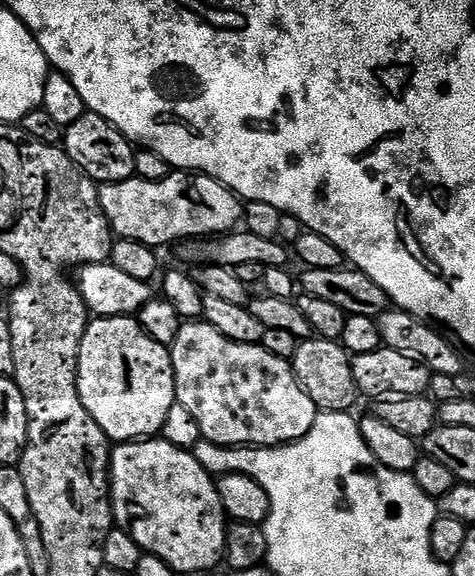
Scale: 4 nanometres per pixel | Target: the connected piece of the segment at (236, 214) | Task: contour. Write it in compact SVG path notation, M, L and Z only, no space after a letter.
M173 171L162 181L144 181L134 175L128 181L102 184L100 194L102 209L114 234L156 250L161 245L172 246L190 239L213 239L234 232L243 221L242 198L204 173Z

